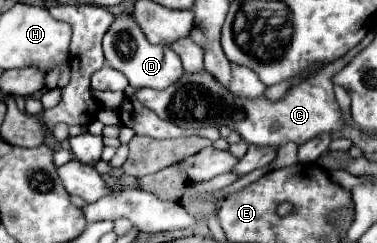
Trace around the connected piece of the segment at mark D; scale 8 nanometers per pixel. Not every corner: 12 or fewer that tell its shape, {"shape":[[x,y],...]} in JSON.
{"shape":[[131,16],[103,38],[105,60],[129,86],[167,88],[183,74],[169,46],[153,46]]}

